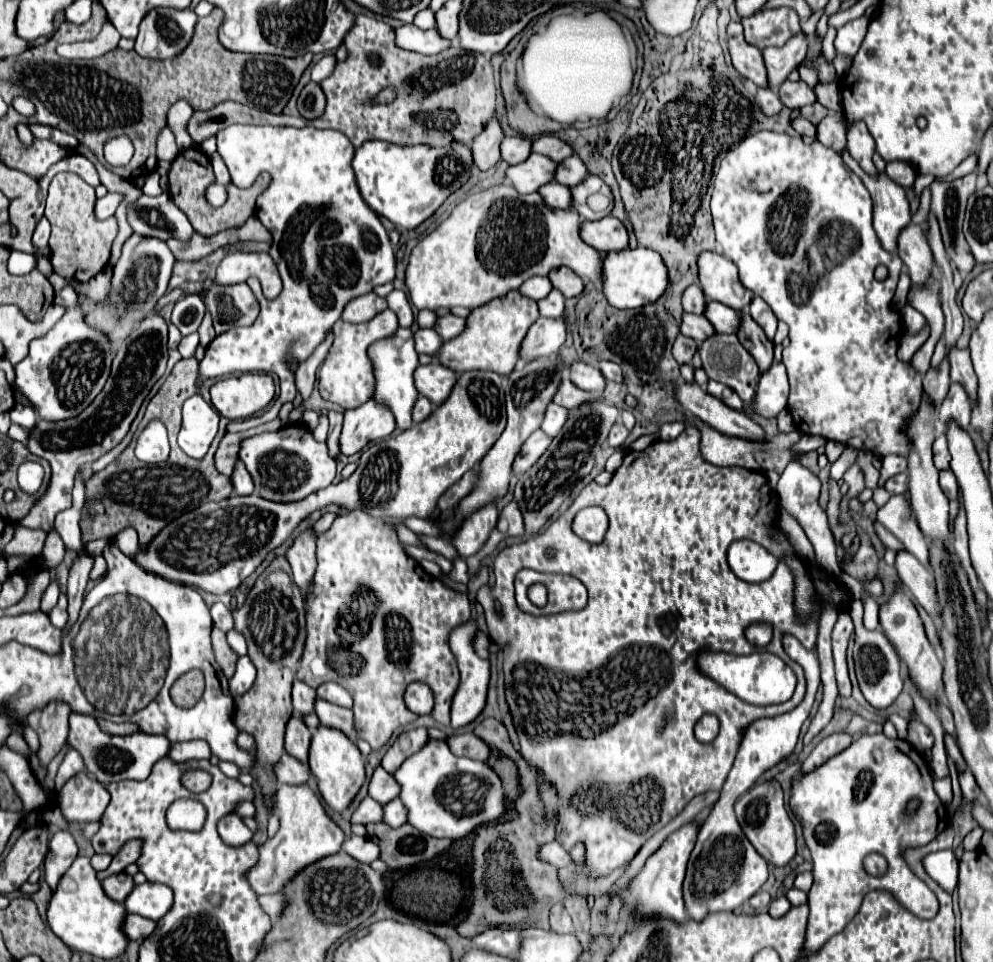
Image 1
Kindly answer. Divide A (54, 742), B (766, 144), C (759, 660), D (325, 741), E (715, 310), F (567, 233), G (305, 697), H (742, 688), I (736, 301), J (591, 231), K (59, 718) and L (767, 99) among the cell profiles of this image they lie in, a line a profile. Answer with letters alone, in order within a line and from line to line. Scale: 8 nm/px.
A K
B
C H
D
E
F
G
I
J
L

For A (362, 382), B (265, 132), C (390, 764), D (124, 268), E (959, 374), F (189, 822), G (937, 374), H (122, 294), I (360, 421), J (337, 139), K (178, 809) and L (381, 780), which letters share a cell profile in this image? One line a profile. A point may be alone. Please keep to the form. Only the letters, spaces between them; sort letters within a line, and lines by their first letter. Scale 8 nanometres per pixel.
A
B J
C
D H
E
F K
G
I
L

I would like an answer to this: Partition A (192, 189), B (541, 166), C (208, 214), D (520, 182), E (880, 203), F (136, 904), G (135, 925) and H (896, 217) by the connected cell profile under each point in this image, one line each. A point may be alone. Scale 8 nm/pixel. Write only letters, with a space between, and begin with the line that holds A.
A C
B D
E H
F
G

